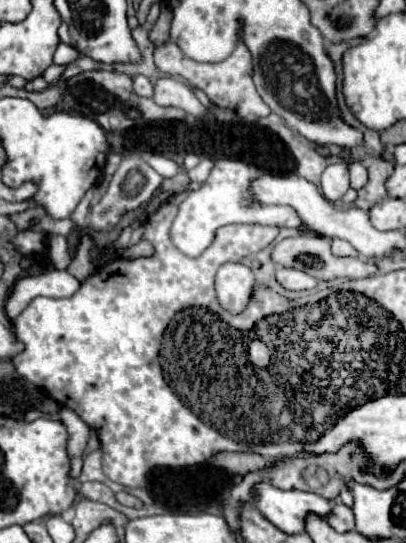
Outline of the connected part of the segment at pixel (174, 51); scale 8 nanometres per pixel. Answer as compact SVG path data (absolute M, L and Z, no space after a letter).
M165 42L165 44L161 44L161 46L155 48L155 64L165 74L185 78L191 86L203 90L213 104L217 104L221 108L233 110L243 120L253 122L253 120L257 120L261 116L269 116L269 112L271 112L269 106L261 100L261 96L255 90L255 84L253 84L253 78L251 78L251 74L253 74L251 54L249 54L249 50L247 50L245 44L239 44L235 48L235 52L227 60L223 60L223 62L201 64L201 62L185 58L183 52L181 52L181 48L175 42Z

